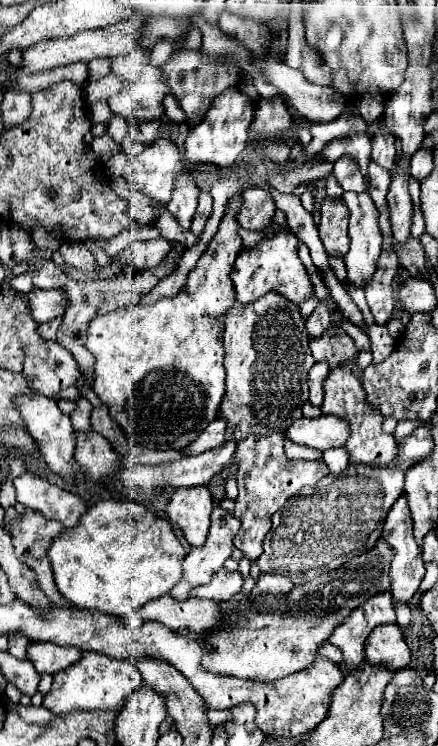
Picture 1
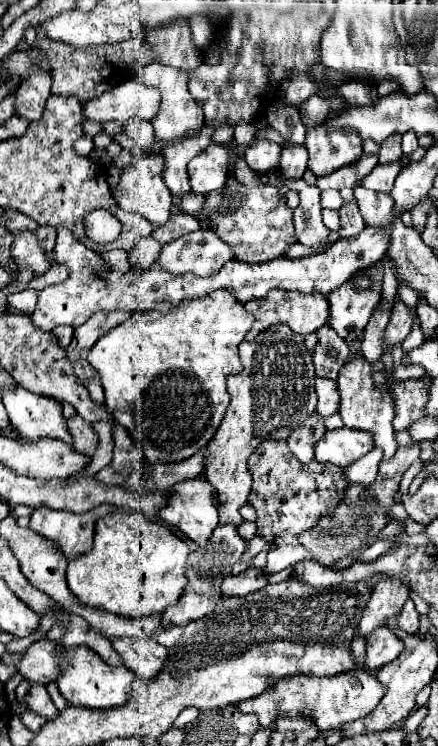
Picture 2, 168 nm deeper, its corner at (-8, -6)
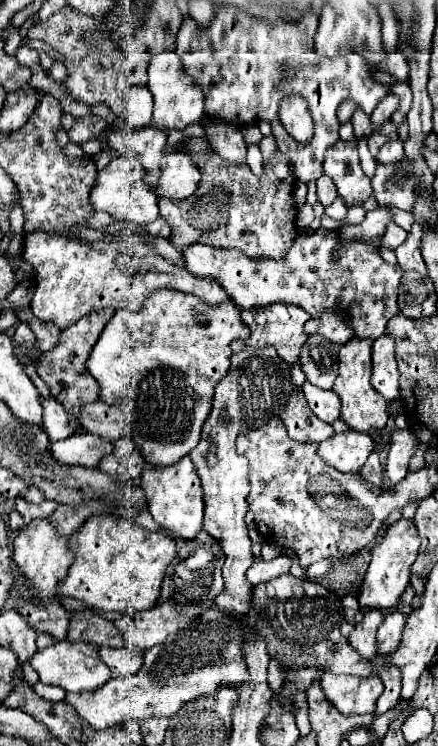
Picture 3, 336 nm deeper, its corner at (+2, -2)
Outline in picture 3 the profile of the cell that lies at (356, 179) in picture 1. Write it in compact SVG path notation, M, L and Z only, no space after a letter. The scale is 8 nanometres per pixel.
M378 164L372 176L374 198L382 206L396 206L406 212L412 212L414 184L416 180L408 164Z

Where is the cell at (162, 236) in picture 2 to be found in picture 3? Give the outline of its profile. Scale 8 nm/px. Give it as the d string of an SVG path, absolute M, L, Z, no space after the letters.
M156 218L152 224L146 224L146 230L152 236L162 236L162 238L170 236L170 224L166 220L162 220L162 218Z

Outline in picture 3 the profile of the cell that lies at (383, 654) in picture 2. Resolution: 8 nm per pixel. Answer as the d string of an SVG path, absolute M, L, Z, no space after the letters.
M368 610L364 614L364 620L360 624L356 624L354 632L350 634L348 642L360 652L362 658L366 658L368 662L374 662L378 658L378 642L376 642L376 632L378 626L382 624L384 614L380 610Z

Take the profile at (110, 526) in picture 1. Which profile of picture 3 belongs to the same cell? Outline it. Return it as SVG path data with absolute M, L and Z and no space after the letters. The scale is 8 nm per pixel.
M100 514L100 516L88 518L70 536L70 548L76 552L76 560L68 568L66 578L58 582L58 594L82 600L90 608L96 608L102 612L140 612L140 610L154 608L160 598L164 574L170 562L178 556L176 540L170 534L150 532L126 518L116 518L112 514Z

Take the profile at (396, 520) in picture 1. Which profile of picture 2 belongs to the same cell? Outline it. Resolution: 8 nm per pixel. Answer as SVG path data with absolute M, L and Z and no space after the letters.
M406 602L400 616L398 616L398 628L406 634L416 634L418 632L418 622L420 622L420 616L414 608L414 602Z

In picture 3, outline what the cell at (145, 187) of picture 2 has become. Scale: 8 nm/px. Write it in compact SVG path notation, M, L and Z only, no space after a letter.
M118 156L112 158L112 162L98 172L98 180L92 188L90 200L94 204L94 210L98 212L108 212L118 220L128 220L134 224L148 224L154 222L160 214L158 214L158 196L154 194L154 190L144 182L146 170L142 168L142 164L134 158L128 156Z

